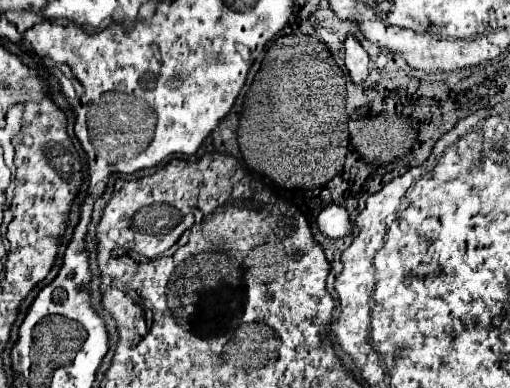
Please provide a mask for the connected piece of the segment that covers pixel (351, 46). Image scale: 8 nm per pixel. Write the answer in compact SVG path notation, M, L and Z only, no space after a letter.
M349 34L343 42L345 46L345 66L353 78L353 82L363 82L369 74L369 54L359 44L359 40Z

